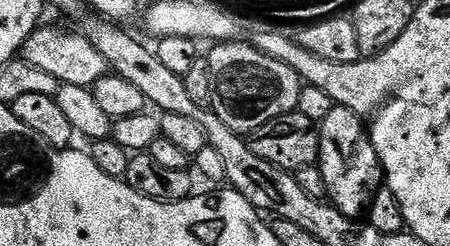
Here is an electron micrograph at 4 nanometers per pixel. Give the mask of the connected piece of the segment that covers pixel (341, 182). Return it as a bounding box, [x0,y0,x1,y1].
[317,104,384,218]

